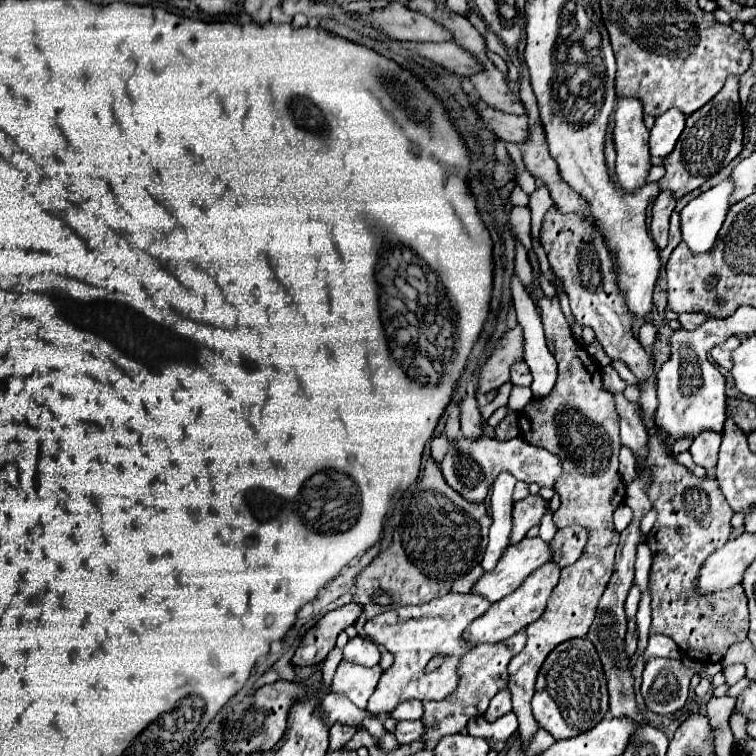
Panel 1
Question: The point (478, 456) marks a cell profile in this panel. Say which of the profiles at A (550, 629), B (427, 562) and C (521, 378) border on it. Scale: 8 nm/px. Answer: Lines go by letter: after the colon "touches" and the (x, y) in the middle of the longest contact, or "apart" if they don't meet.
A: touches (548, 451)
B: touches (456, 490)
C: apart

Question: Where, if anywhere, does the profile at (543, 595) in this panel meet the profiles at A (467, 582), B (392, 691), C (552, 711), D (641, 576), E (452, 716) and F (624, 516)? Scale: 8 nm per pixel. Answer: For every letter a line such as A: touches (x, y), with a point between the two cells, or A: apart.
A: apart
B: touches (471, 623)
C: apart
D: apart
E: touches (503, 639)
F: apart

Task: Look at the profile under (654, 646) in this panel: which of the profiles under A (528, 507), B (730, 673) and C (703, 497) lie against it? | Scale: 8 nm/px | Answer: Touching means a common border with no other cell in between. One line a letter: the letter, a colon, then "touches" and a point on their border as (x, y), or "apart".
A: apart
B: apart
C: touches (670, 639)

